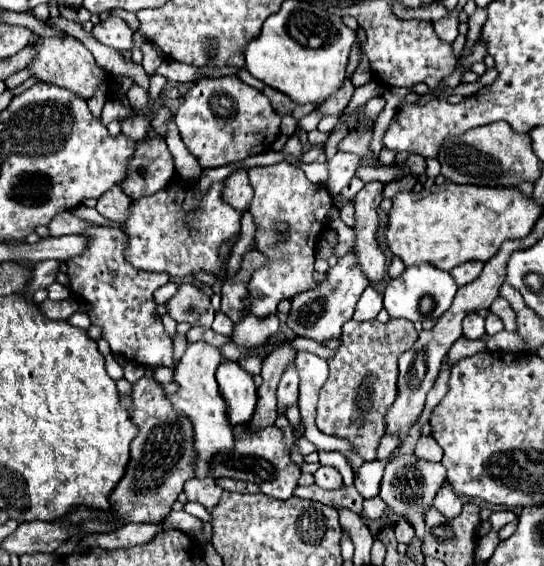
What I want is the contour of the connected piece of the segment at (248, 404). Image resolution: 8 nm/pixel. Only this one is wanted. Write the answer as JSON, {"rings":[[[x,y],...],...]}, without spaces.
{"rings":[[[223,360],[217,368],[219,392],[227,404],[227,418],[235,424],[247,424],[257,408],[257,386],[249,372],[237,362]]]}

